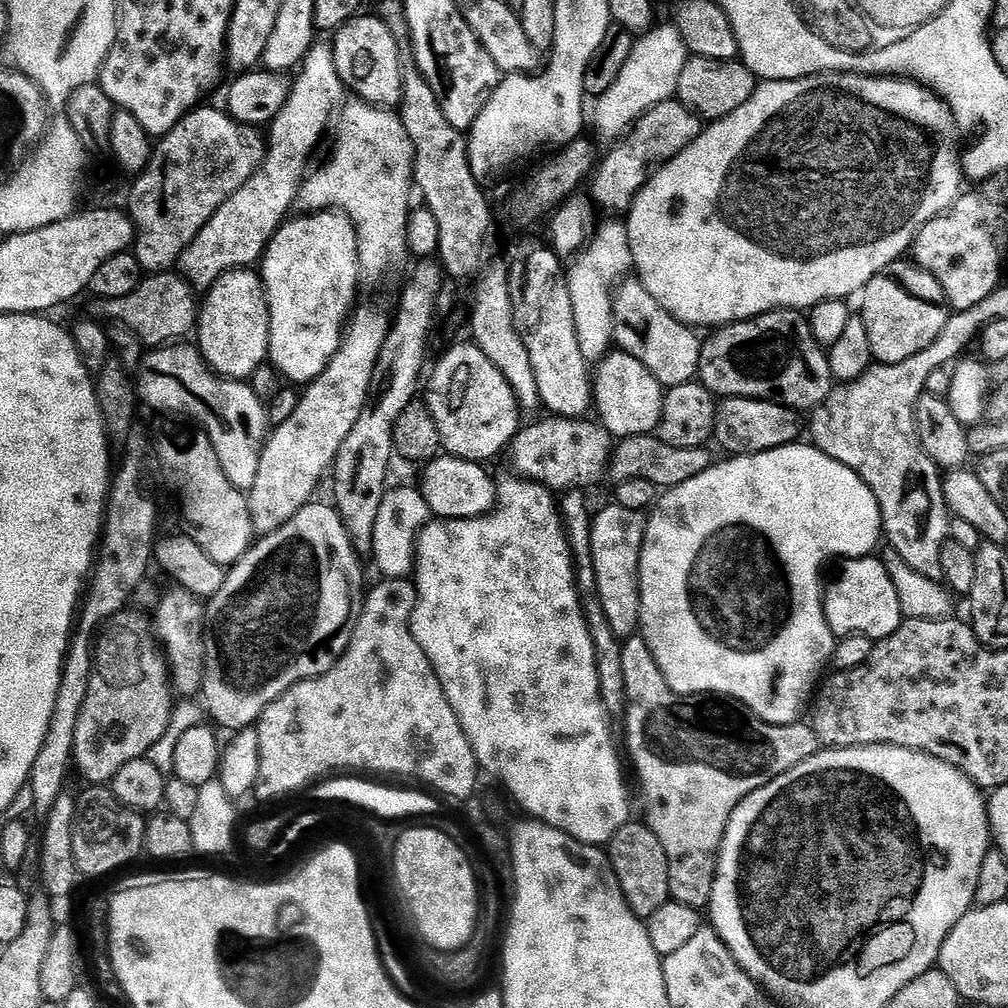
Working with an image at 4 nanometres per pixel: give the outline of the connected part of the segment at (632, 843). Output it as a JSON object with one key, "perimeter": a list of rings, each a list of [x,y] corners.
{"perimeter":[[[647,823],[622,825],[618,834],[608,841],[606,851],[622,886],[622,894],[635,916],[647,918],[654,914],[654,910],[662,910],[662,906],[670,903],[670,866],[666,850],[662,850],[662,842],[658,842],[654,830],[650,830]]]}

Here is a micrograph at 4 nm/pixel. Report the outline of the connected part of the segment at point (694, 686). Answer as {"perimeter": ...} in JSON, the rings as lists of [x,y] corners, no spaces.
{"perimeter":[[[808,442],[787,444],[769,452],[755,452],[749,456],[733,455],[724,459],[728,460],[721,464],[720,461],[713,463],[712,467],[698,474],[698,478],[690,478],[690,482],[682,482],[682,486],[667,489],[657,499],[647,517],[640,555],[639,635],[644,637],[646,646],[650,646],[650,654],[654,654],[654,662],[658,662],[668,685],[680,696],[727,696],[740,700],[758,719],[765,720],[768,724],[794,724],[801,719],[800,711],[809,707],[825,675],[824,667],[832,664],[832,651],[838,643],[824,613],[820,571],[823,570],[824,563],[835,556],[855,558],[870,556],[877,551],[876,543],[882,540],[880,507],[870,486],[866,486],[866,482],[862,482],[862,478],[854,474],[854,470],[842,466],[842,462],[830,458]]]}

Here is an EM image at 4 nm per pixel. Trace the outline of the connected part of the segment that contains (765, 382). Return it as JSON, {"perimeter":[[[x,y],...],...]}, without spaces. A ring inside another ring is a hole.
{"perimeter":[[[799,311],[765,312],[752,320],[725,324],[709,336],[712,337],[705,339],[700,345],[698,380],[717,398],[745,396],[748,400],[773,400],[776,404],[785,404],[801,414],[808,414],[824,404],[832,393],[834,381],[828,353],[814,338],[807,319]]]}

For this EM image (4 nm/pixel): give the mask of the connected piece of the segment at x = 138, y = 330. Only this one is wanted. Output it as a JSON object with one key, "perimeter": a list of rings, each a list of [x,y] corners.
{"perimeter":[[[175,271],[158,272],[141,280],[134,294],[126,298],[103,301],[102,308],[109,321],[125,324],[140,337],[140,343],[155,350],[183,341],[193,335],[198,324],[198,296],[183,275]]]}

